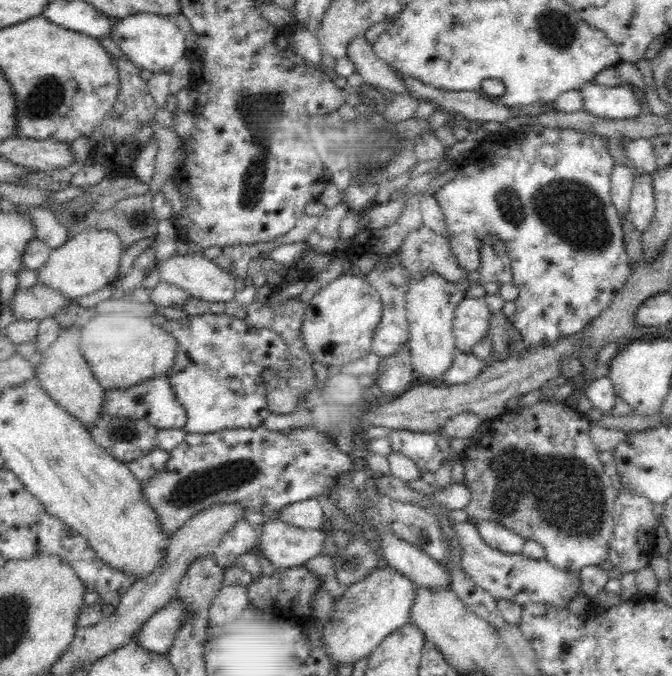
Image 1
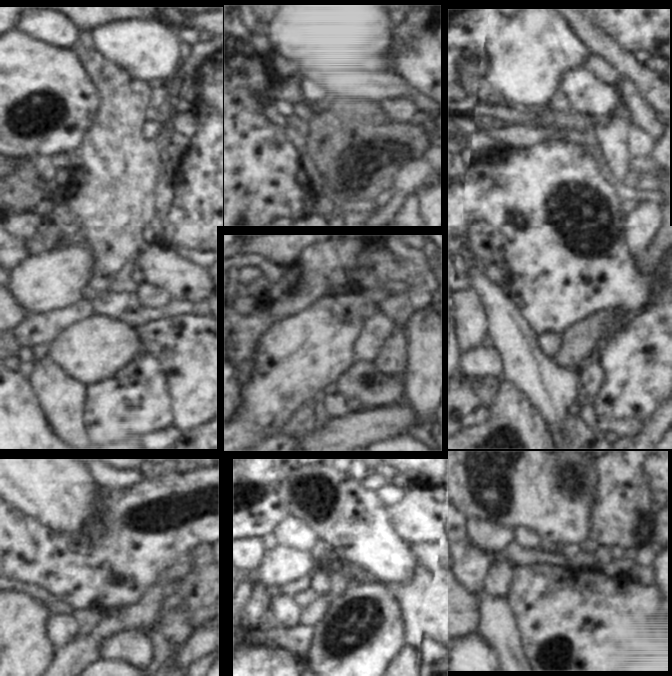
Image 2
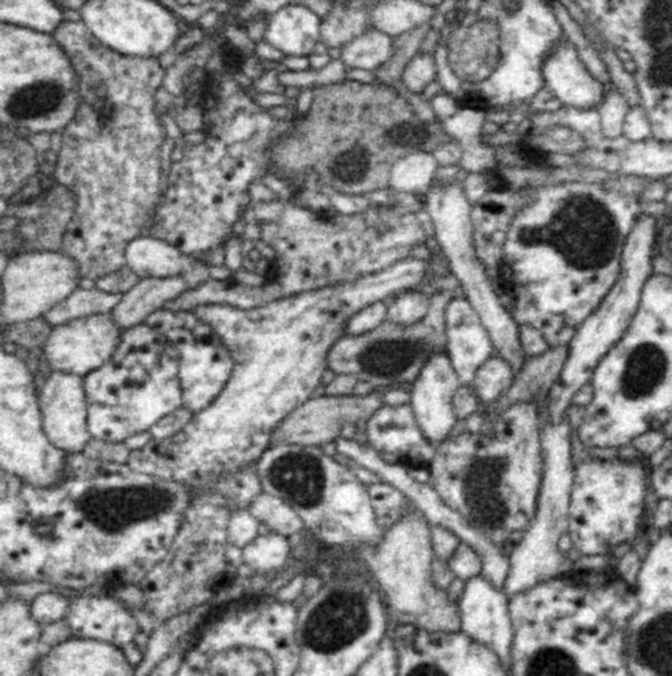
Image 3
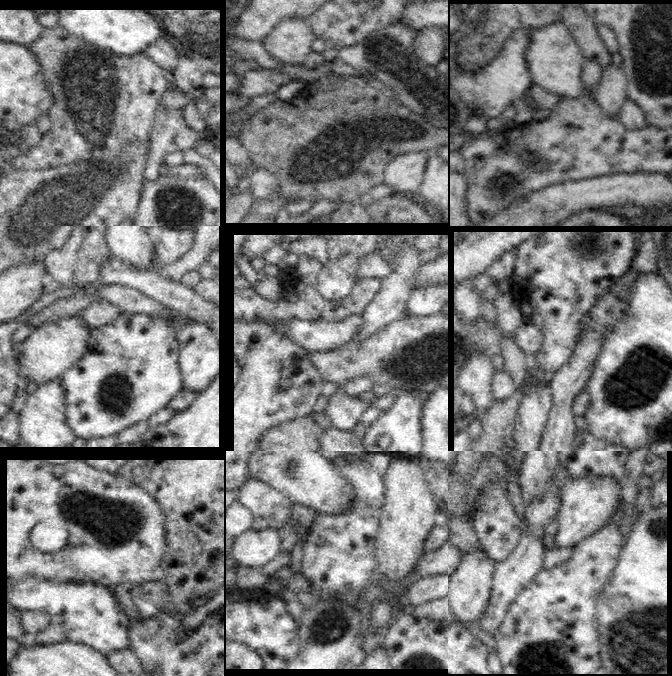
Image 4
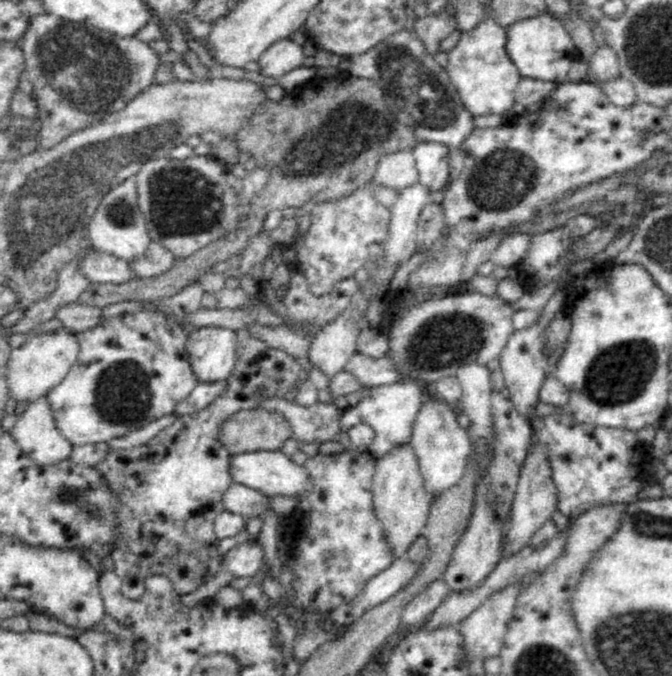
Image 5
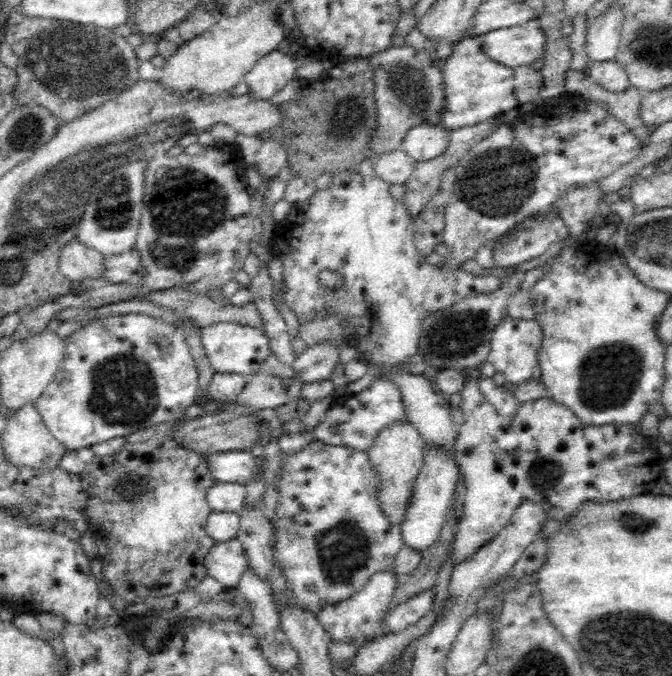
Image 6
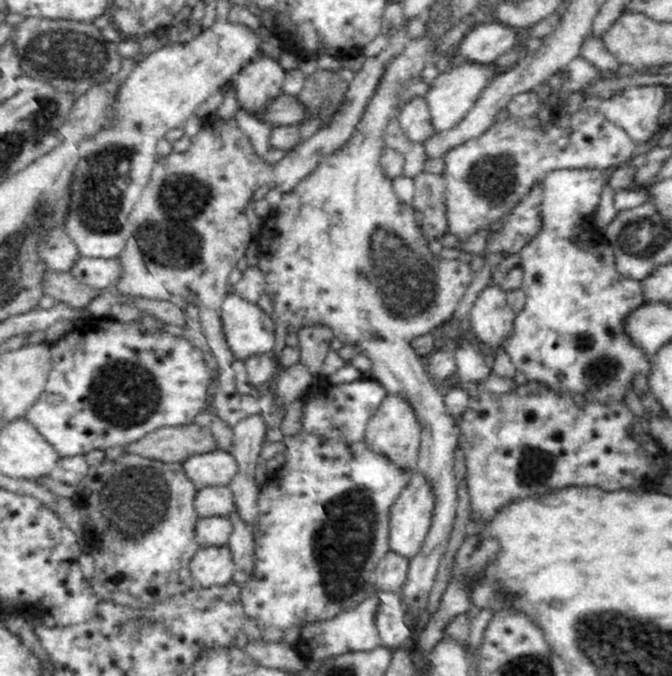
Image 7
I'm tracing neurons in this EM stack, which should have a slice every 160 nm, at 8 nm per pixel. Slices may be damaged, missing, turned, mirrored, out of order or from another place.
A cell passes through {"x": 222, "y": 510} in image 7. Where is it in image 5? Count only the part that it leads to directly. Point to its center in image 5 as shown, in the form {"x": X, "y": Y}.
{"x": 240, "y": 499}

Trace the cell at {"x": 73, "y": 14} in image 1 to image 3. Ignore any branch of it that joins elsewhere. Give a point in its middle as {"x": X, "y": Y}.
{"x": 35, "y": 11}

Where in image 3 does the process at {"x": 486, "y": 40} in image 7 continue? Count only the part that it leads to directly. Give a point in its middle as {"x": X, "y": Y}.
{"x": 563, "y": 73}

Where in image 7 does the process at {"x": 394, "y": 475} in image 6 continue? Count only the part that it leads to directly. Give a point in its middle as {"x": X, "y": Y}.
{"x": 394, "y": 431}

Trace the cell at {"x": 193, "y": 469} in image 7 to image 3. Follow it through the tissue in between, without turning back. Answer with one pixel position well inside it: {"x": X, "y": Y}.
{"x": 332, "y": 501}

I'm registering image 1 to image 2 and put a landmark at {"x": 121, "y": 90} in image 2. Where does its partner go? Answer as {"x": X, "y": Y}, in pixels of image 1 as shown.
{"x": 124, "y": 75}

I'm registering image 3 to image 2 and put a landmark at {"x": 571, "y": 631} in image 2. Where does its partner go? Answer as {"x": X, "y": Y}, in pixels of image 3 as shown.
{"x": 574, "y": 645}

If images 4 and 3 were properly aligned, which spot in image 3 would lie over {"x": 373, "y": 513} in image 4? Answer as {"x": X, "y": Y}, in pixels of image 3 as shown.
{"x": 372, "y": 520}

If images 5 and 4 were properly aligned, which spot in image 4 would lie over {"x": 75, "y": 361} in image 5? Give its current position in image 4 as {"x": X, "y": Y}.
{"x": 69, "y": 357}

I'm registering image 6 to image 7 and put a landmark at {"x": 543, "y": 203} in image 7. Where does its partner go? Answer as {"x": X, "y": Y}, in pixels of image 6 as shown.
{"x": 546, "y": 208}

